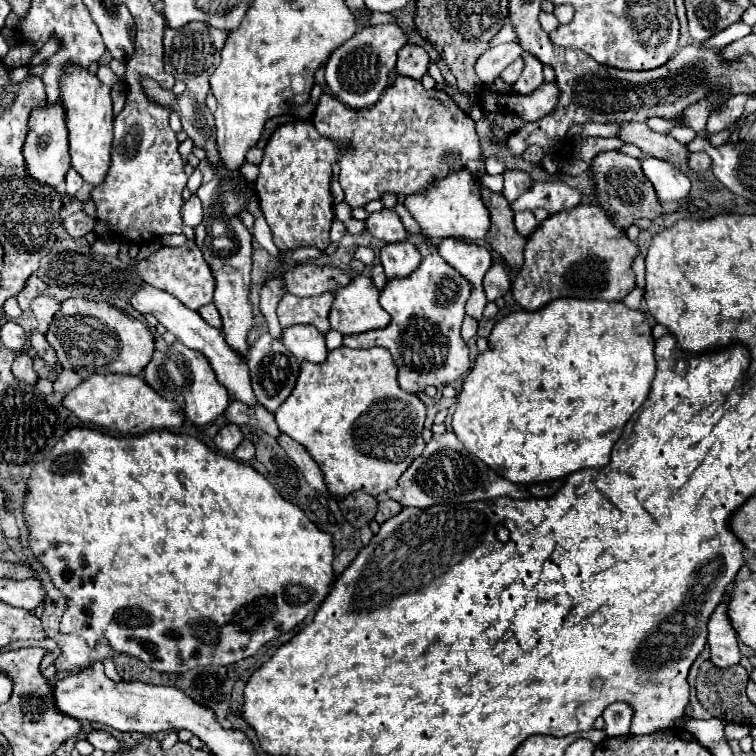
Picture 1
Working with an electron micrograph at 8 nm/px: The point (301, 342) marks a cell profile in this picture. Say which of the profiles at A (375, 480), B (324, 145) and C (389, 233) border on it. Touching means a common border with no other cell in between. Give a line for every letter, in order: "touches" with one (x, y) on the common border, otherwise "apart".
A: touches (316, 363)
B: apart
C: apart

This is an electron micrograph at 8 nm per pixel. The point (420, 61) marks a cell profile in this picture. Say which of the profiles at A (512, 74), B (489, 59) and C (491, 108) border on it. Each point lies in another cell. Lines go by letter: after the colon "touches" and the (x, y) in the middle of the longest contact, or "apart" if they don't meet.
A: apart
B: apart
C: apart

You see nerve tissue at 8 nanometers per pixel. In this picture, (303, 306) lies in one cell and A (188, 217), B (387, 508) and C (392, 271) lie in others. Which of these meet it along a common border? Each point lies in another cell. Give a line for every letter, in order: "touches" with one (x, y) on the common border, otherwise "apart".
A: apart
B: apart
C: apart

